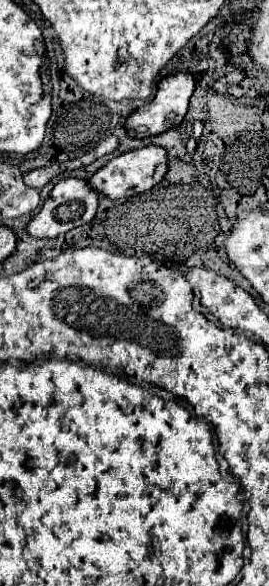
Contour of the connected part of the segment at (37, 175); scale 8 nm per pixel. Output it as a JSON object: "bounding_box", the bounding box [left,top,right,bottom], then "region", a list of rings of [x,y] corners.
{"bounding_box":[23,164,65,188],"region":[[[53,164],[53,166],[47,166],[47,168],[37,168],[37,170],[31,170],[31,172],[25,172],[23,174],[23,180],[27,186],[31,188],[43,188],[53,176],[57,176],[59,172],[65,172],[65,168],[59,164]]]}

